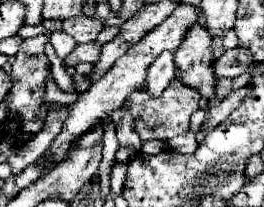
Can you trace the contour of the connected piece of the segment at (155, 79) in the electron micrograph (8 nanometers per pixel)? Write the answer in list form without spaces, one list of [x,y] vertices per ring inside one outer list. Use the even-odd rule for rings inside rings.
[[[162,52],[148,68],[146,72],[146,92],[150,96],[160,96],[164,88],[172,82],[176,76],[176,64],[174,56],[170,52]]]

